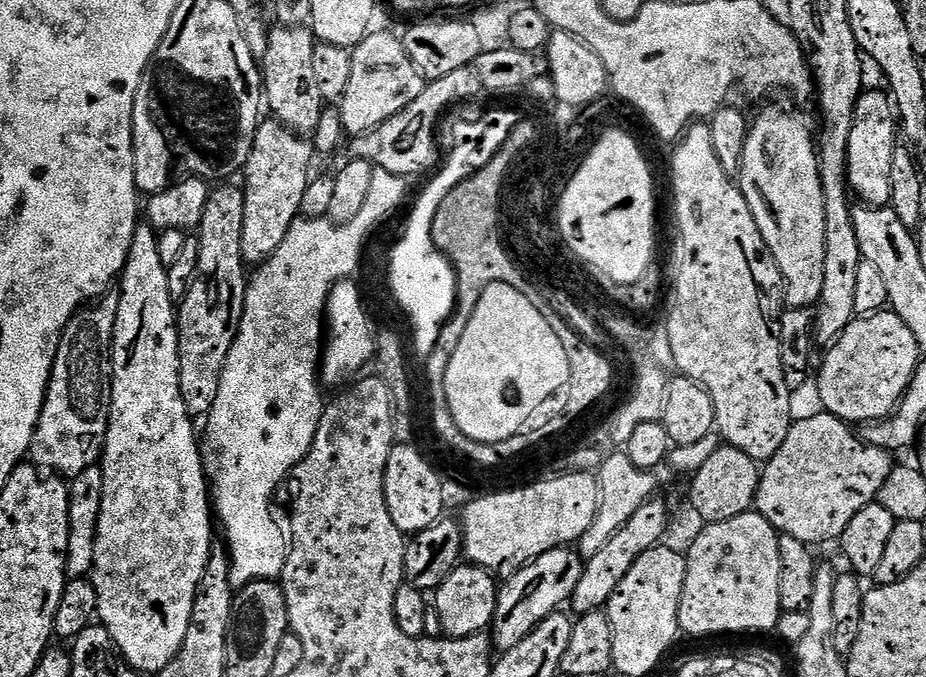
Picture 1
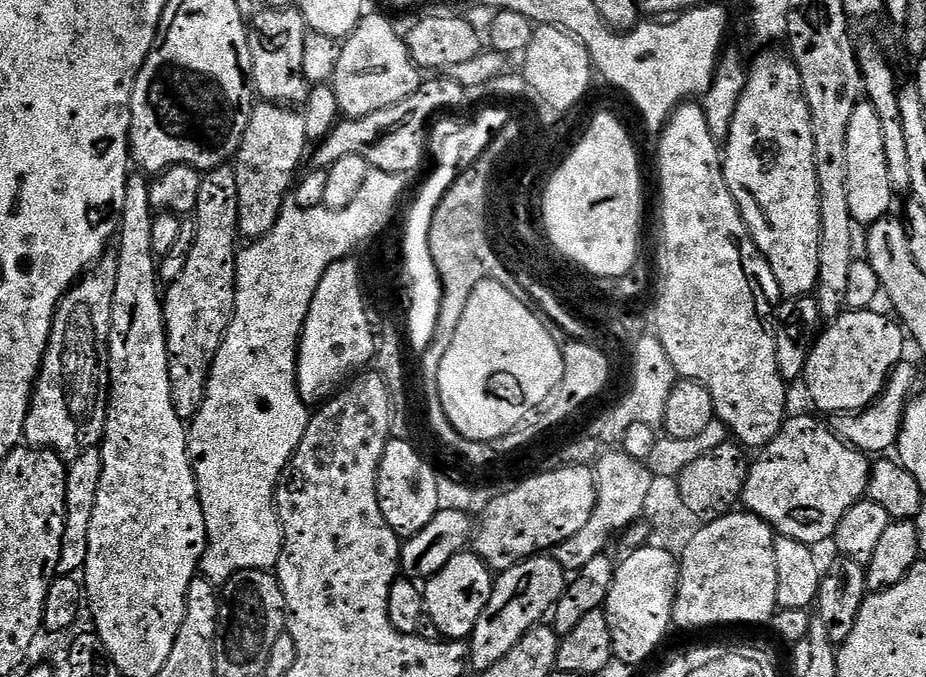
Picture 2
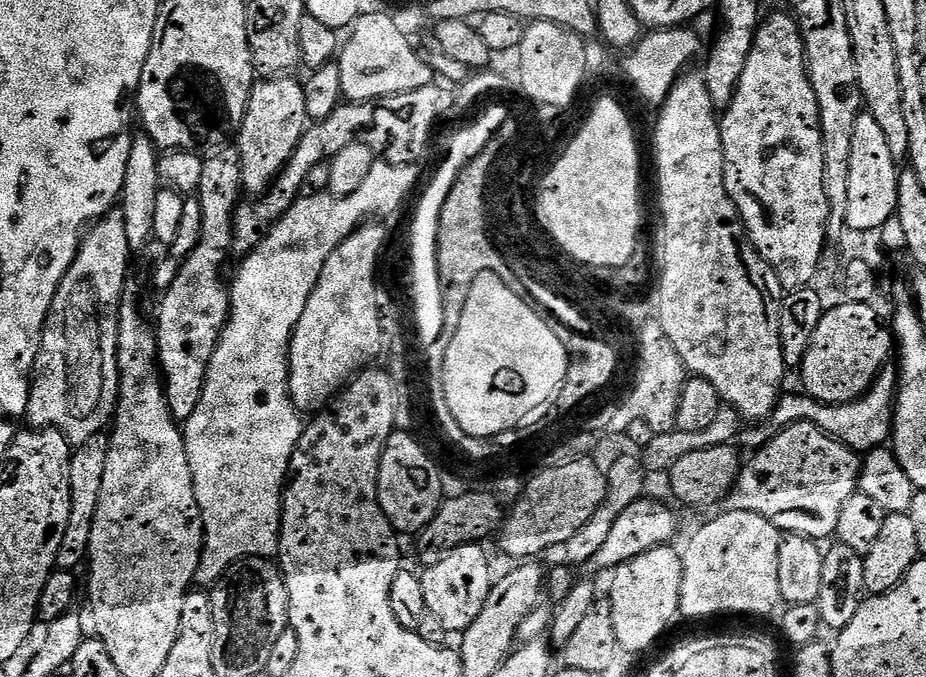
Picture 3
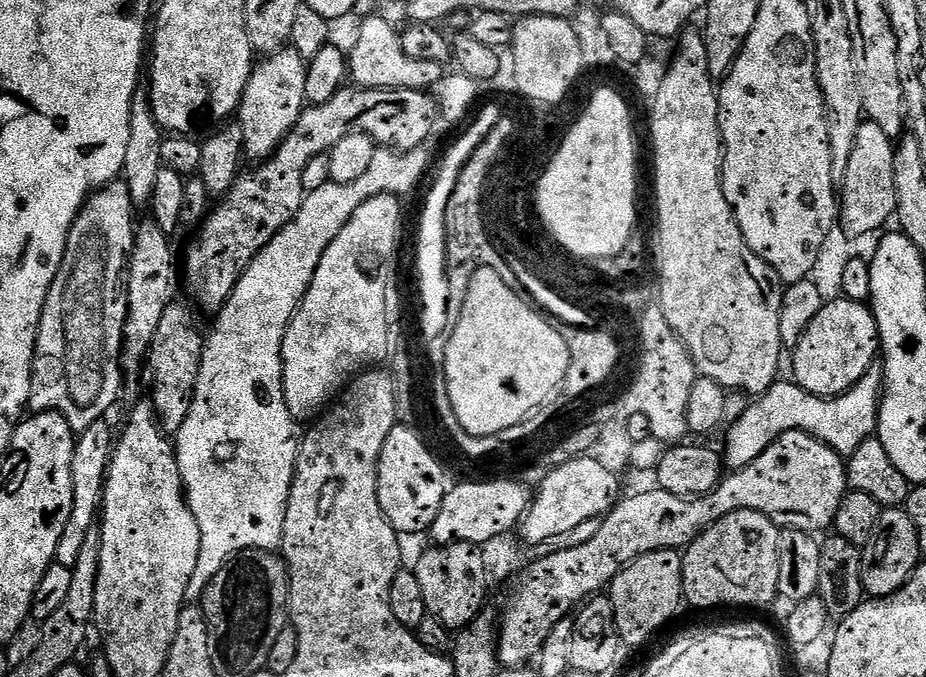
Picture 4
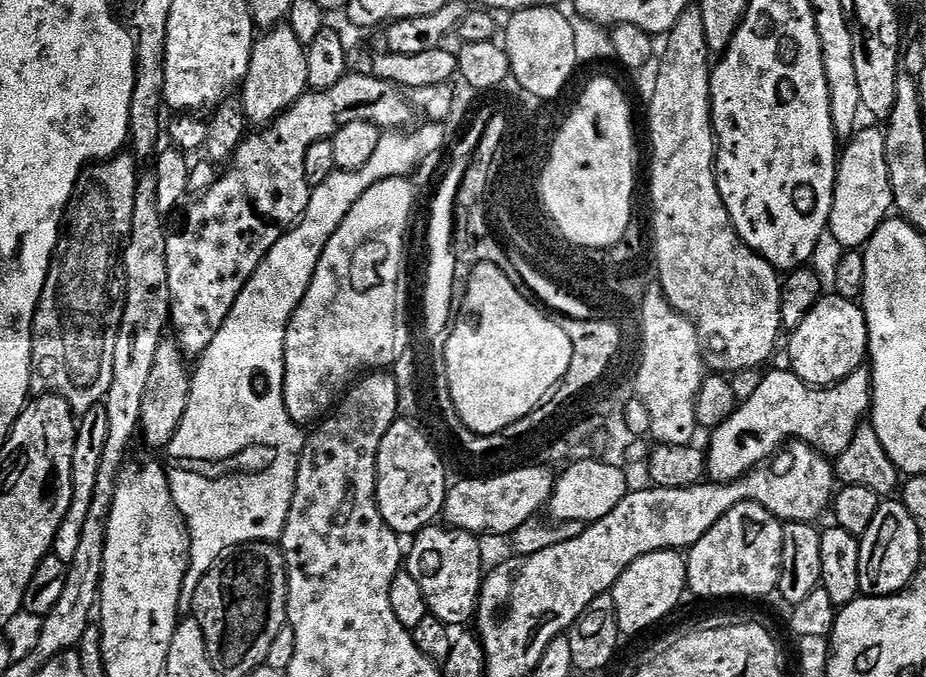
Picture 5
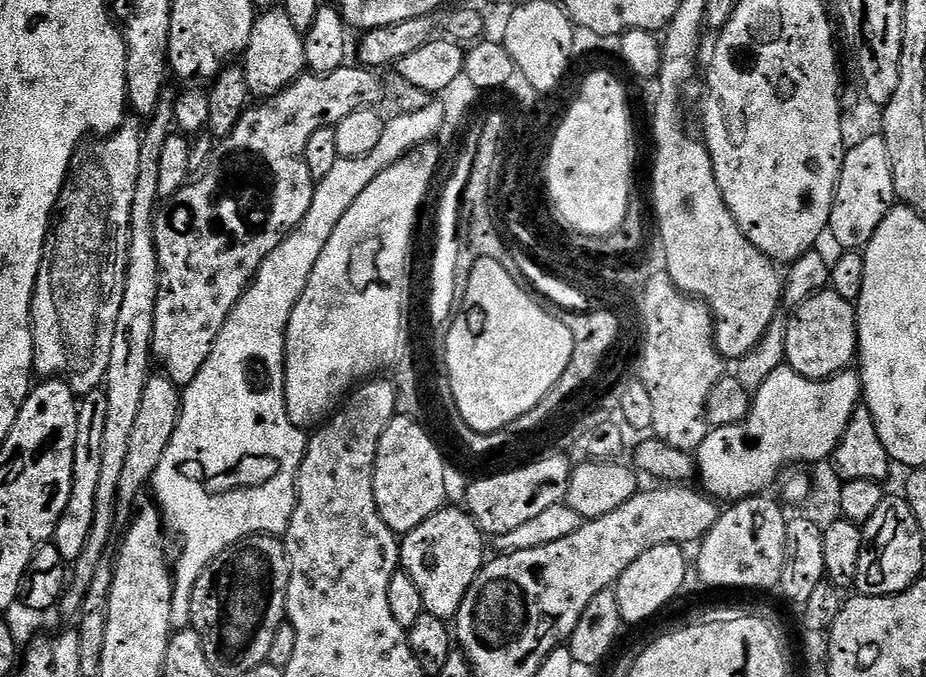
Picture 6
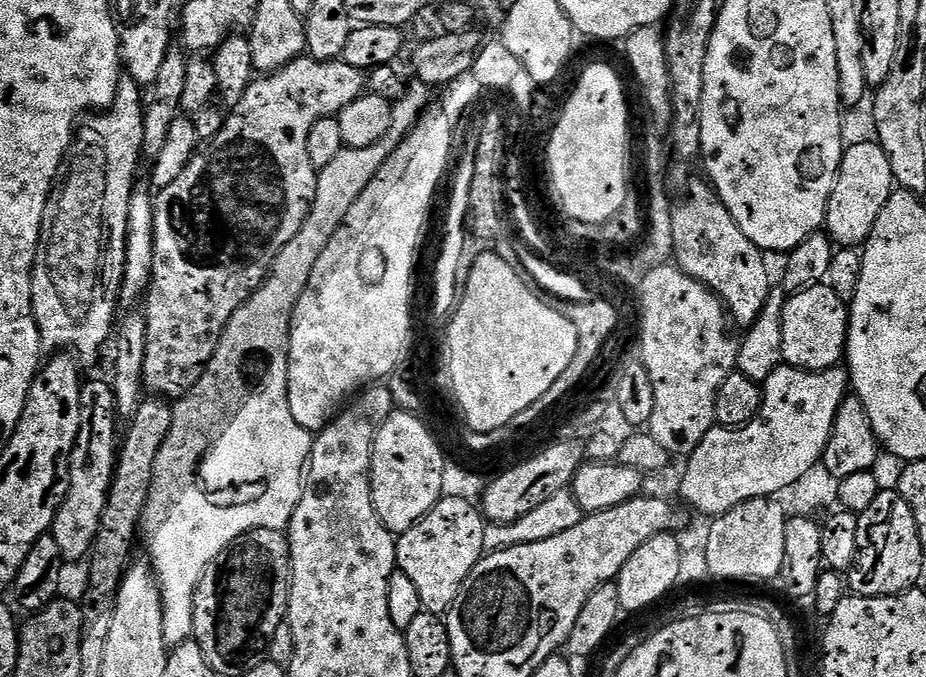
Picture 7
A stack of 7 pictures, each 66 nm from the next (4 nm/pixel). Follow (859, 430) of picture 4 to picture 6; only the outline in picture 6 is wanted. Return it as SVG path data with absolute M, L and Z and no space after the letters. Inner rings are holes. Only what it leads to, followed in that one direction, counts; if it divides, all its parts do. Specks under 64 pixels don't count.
M783 366L757 389L748 417L734 426L709 431L702 446L694 453L699 487L717 501L735 502L763 493L787 464L813 466L827 461L838 446L850 414L861 407L860 374L845 370L828 380L811 380Z

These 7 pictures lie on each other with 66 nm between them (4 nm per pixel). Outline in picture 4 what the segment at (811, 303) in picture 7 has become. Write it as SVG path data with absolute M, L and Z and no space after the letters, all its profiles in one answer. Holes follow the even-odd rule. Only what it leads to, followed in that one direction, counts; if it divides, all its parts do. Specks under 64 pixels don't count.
M829 299L822 306L822 310L818 310L814 322L806 326L806 334L802 334L798 346L793 351L796 383L815 396L840 396L843 392L851 390L858 378L862 378L862 374L866 374L866 370L870 370L870 366L877 363L879 352L880 335L871 307L858 300Z

